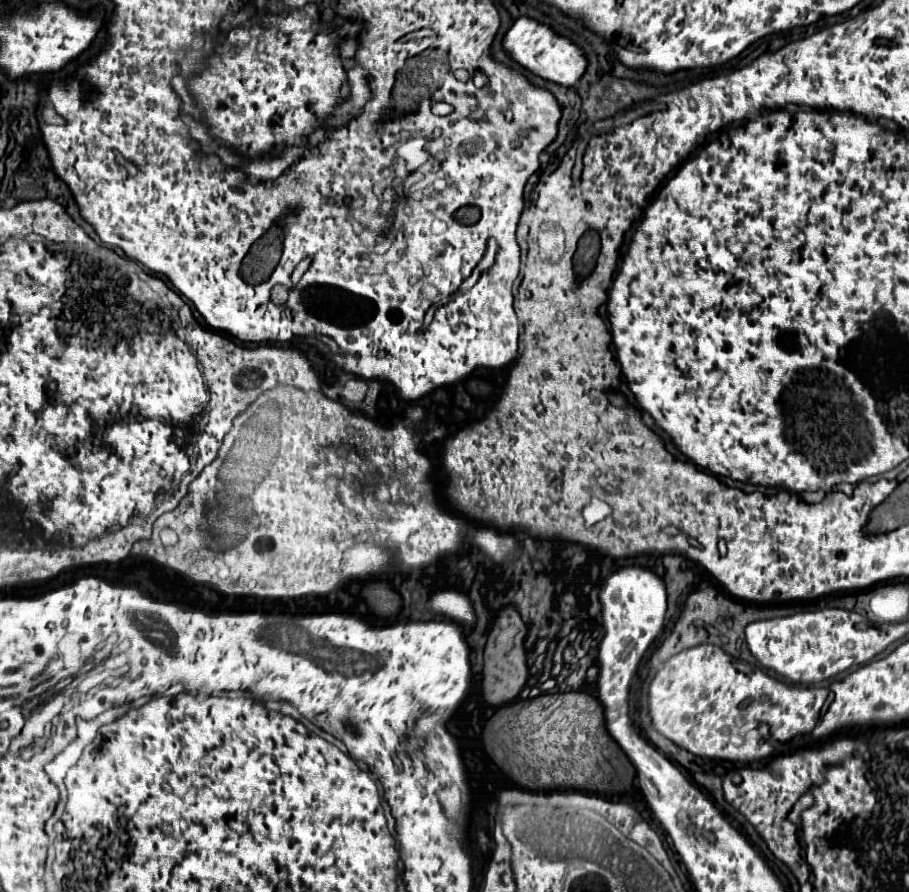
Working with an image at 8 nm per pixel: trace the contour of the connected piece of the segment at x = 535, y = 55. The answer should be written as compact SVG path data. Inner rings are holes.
M524 16L518 18L512 24L512 28L506 32L506 36L502 40L502 46L508 52L508 56L516 64L526 68L528 72L532 72L532 74L536 74L536 76L540 76L548 82L566 86L566 88L576 86L576 82L580 80L580 76L586 70L584 52L576 44L572 44L570 40L554 34L548 26L538 24L536 20L530 20L530 18L524 18Z

